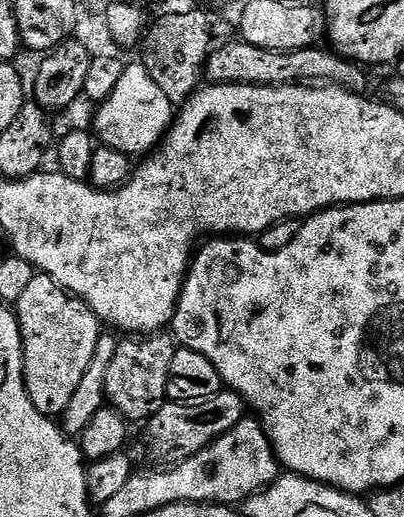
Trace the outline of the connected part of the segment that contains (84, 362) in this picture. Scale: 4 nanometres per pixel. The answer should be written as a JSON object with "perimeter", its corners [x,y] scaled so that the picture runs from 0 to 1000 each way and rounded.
{"perimeter":[[[87,530],[59,574],[40,588],[45,627],[54,638],[54,673],[59,675],[59,721],[64,750],[79,768],[79,783],[99,791],[99,799],[126,807],[149,807],[168,791],[178,768],[188,768],[188,752],[198,752],[198,737],[235,708],[233,685],[243,679],[243,654],[257,638],[255,627],[213,584],[191,571],[173,569],[129,536]]]}

